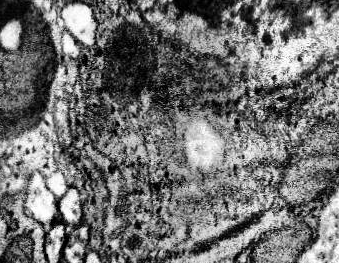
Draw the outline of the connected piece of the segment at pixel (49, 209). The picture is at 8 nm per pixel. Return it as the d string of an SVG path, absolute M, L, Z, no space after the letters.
M31 172L27 186L25 186L25 210L27 214L31 214L37 222L41 222L43 226L51 226L51 222L55 218L59 218L59 210L57 210L57 200L53 198L53 194L49 192L49 188L45 186L45 178L39 172Z

